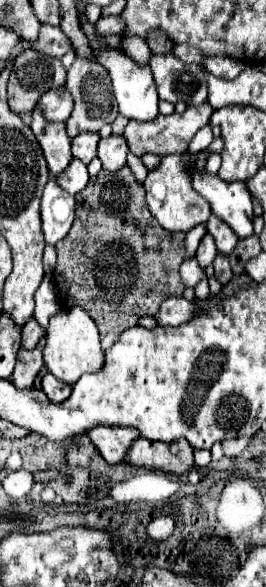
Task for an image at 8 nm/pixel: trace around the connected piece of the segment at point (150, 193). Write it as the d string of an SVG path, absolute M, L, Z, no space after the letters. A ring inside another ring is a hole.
M172 154L172 156L162 156L160 164L152 170L148 170L148 176L144 180L146 188L146 202L152 212L152 216L160 222L162 228L170 232L188 232L196 224L202 224L208 220L212 210L208 208L206 200L196 194L192 188L192 180L188 180L188 168L182 164L182 154Z

